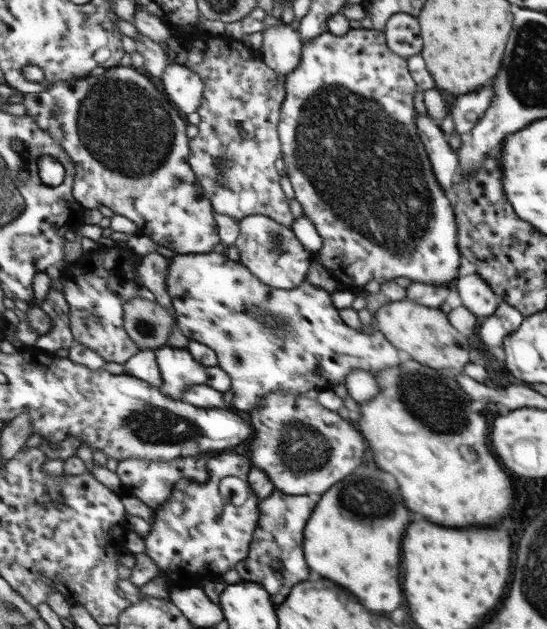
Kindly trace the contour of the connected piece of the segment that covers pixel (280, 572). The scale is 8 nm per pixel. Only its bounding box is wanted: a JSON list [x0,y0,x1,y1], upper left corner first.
[234,492,316,602]

